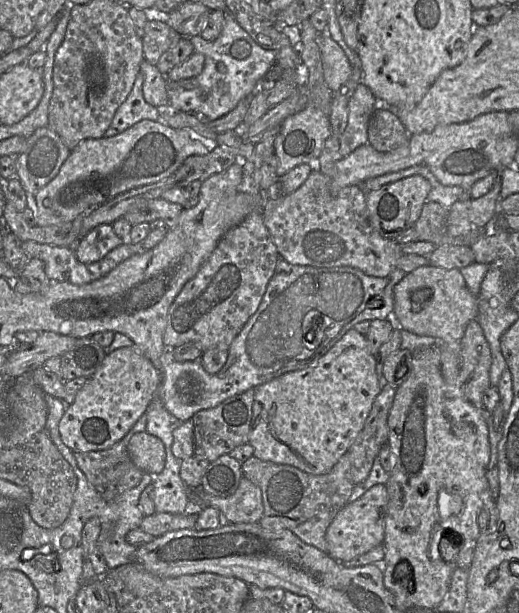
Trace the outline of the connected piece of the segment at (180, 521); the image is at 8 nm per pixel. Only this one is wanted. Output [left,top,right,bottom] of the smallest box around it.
[139,513,198,537]

